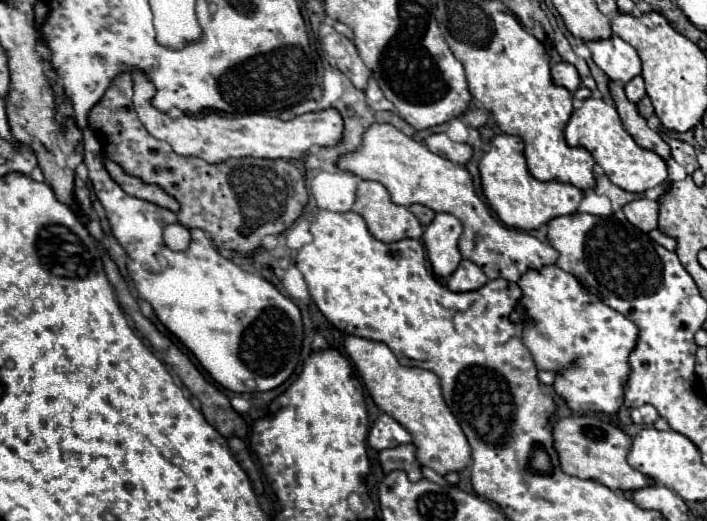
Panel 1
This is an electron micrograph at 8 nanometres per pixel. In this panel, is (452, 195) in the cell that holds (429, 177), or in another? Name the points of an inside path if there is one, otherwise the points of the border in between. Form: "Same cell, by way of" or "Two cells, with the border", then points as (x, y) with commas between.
Same cell, by way of (443, 184)

